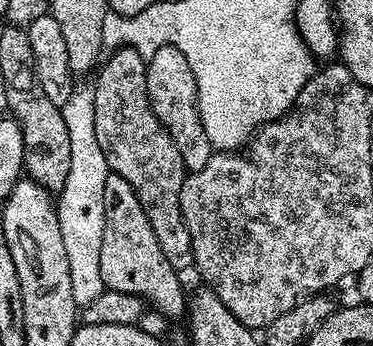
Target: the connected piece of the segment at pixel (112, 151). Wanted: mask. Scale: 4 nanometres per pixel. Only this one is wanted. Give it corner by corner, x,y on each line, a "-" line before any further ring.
129,47
115,49
109,56
101,62
92,84
94,134
100,143
100,151
104,151
110,172
120,175
120,179
125,179
132,191
136,191
136,199
140,199
140,207
144,207
152,231
156,231
164,259
168,259
176,270
193,270
192,235
188,235
180,211
180,191
188,170
184,167
184,159
180,159
176,143
172,143
172,135
164,131
150,106
146,86
147,58
139,50

